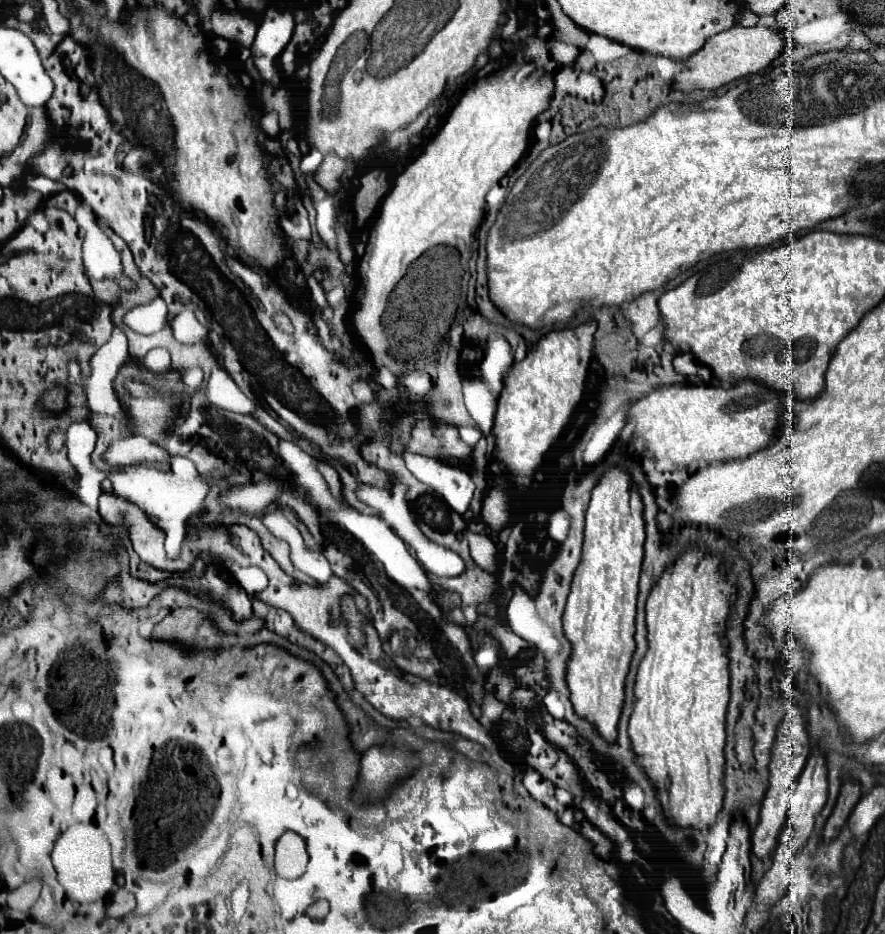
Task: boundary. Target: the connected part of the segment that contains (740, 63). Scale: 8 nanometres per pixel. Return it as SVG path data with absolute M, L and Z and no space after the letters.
M732 26L726 32L720 32L716 36L712 36L704 48L690 56L686 60L686 70L680 72L674 78L674 84L678 90L698 90L698 88L706 88L706 90L716 90L732 80L744 78L748 74L756 74L760 70L764 70L780 52L784 52L788 46L792 44L790 34L788 32L780 32L774 28L766 28L766 26Z

